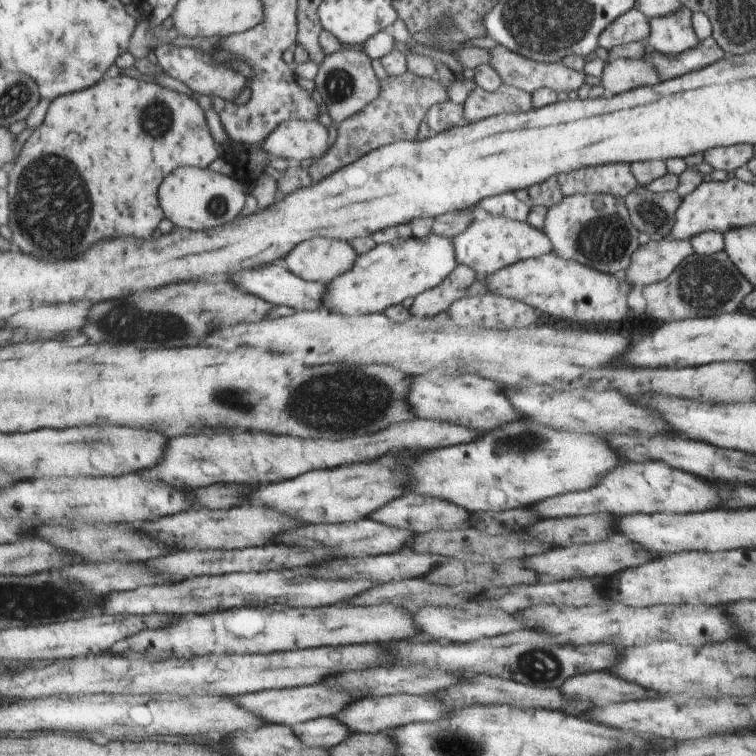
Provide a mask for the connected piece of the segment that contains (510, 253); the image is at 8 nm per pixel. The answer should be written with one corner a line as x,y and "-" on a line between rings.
488,215
483,220
472,218
472,224
453,238
457,264
472,268
479,276
498,273
519,261
542,257
552,253
553,244
542,230
536,230
528,222

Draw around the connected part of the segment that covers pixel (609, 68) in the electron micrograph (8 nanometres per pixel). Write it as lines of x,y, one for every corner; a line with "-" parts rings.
616,58
606,62
601,86
607,95
629,93
640,86
659,84
661,76
652,62
641,59

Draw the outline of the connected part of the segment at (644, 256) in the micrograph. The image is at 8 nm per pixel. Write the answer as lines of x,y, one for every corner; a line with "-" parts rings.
663,237
660,242
647,240
632,257
632,264
622,278
632,286
652,286
665,281
690,257
693,244
689,240

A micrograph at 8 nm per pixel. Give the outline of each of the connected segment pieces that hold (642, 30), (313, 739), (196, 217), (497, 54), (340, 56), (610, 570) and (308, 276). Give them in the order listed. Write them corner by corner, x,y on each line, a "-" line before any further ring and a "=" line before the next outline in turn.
636,6
629,13
622,14
601,35
601,46
607,51
622,44
644,42
650,34
649,19
637,10
=
320,717
296,724
293,731
304,744
327,749
335,747
352,734
338,717
=
194,166
184,167
166,178
166,186
162,186
162,208
166,210
168,218
176,222
176,226
190,230
210,230
232,222
242,212
244,188
222,172
=
500,45
488,48
488,52
490,52
489,65
491,68
494,68
494,71
500,76
504,85
517,87
520,90
528,91
532,94
536,90
546,87
554,90
557,94
560,92
569,93
570,91
578,91
585,85
585,72
576,72
576,70
572,70
572,68
566,68
563,62
536,62
534,59
526,58
526,56
514,54
508,47
=
341,48
334,54
326,55
325,61
320,62
314,82
315,90
318,90
326,105
326,113
336,125
354,117
354,114
361,113
370,102
381,95
380,80
372,70
372,60
356,48
=
614,534
614,536
610,536
608,542
602,540
602,542
592,542
592,544
552,547
544,554
524,558
524,562
526,562
526,568
535,571
539,575
538,580
542,583
550,583
580,578
596,580
598,576
602,576
602,578
615,577
622,573
622,570
634,568
634,566
640,566
640,564
648,564
653,559
654,556
646,548
638,546
636,542
630,542
622,534
=
319,237
294,246
281,261
294,276
316,283
333,282
357,263
357,252
340,240

